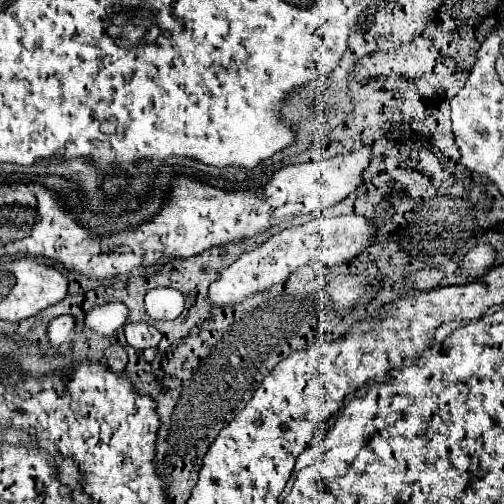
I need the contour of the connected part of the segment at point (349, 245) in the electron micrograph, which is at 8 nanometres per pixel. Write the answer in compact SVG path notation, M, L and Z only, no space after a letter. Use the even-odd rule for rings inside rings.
M338 216L338 218L314 218L302 226L286 228L278 234L274 234L270 240L266 240L256 250L244 252L232 266L228 266L220 280L216 280L210 286L210 300L216 306L236 304L246 300L248 296L256 294L258 290L266 290L280 280L284 280L290 272L296 268L312 262L314 258L326 258L326 266L342 264L344 260L350 260L358 254L358 250L370 246L376 226L370 224L364 216Z

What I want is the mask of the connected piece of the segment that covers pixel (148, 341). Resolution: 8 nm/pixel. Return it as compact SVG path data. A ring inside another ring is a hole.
M128 322L124 334L130 346L134 348L154 348L158 346L158 330L146 322Z

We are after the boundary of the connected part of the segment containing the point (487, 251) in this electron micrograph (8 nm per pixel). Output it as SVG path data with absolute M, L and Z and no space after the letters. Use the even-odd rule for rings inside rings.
M478 244L474 250L470 250L466 254L466 258L462 262L458 262L458 272L482 276L486 270L492 268L494 258L496 258L496 248L494 246Z

